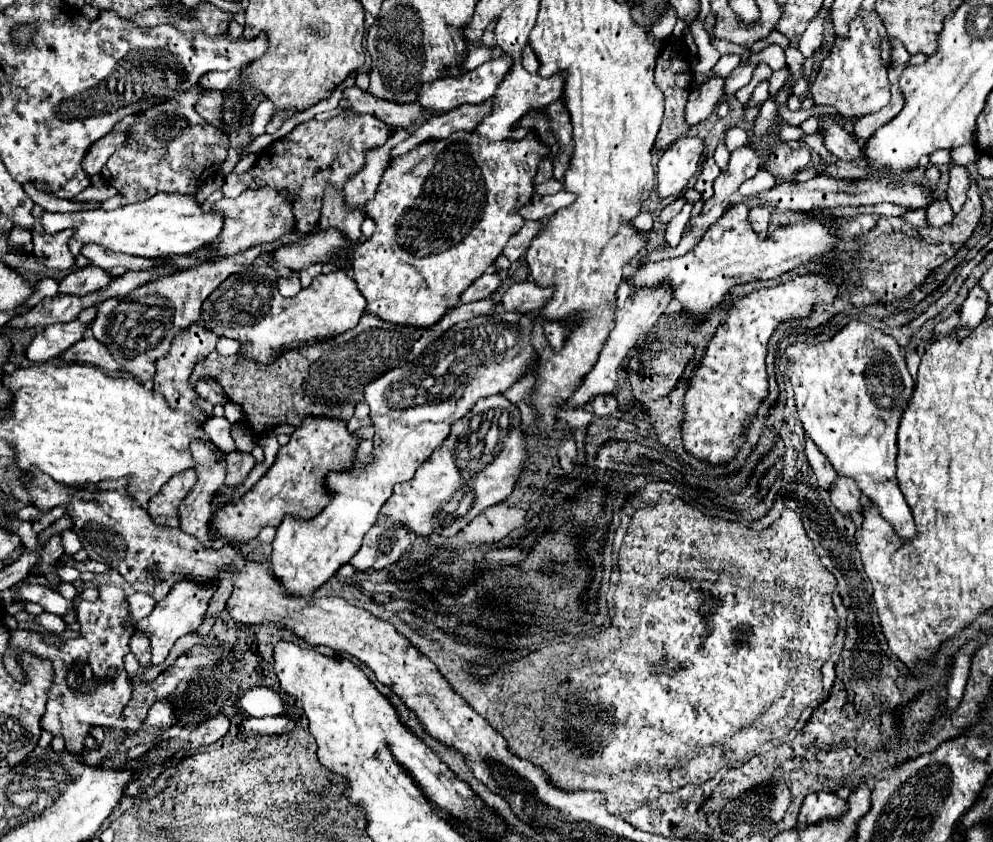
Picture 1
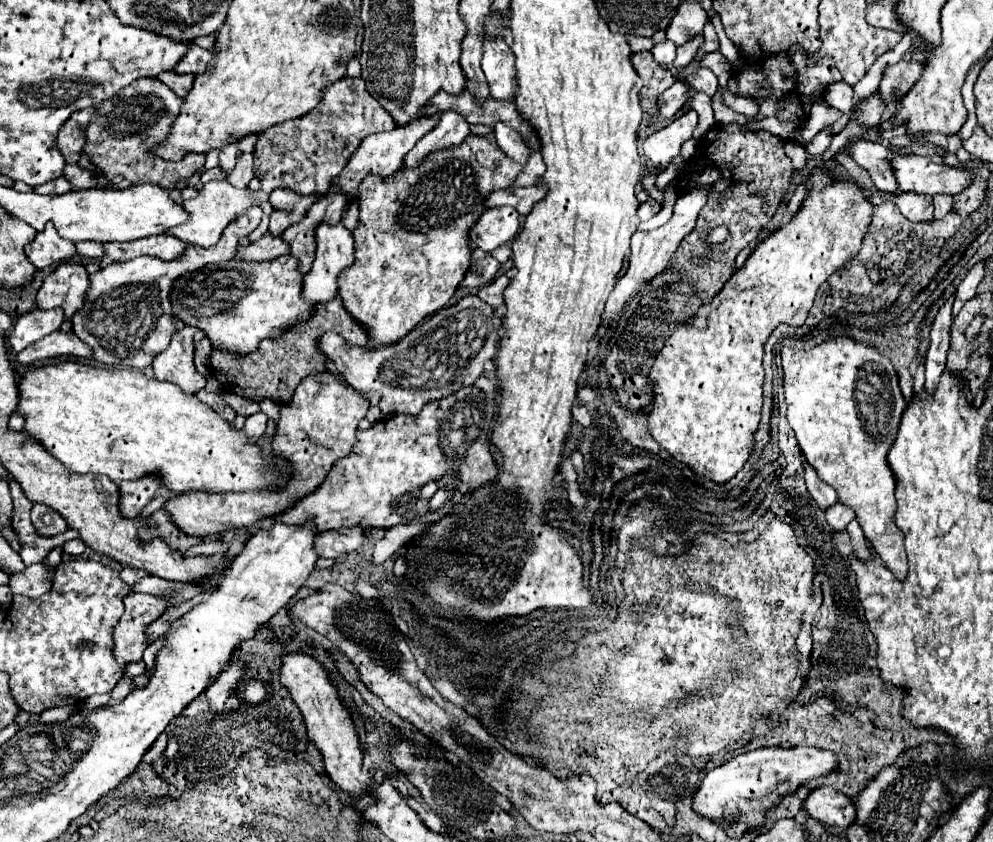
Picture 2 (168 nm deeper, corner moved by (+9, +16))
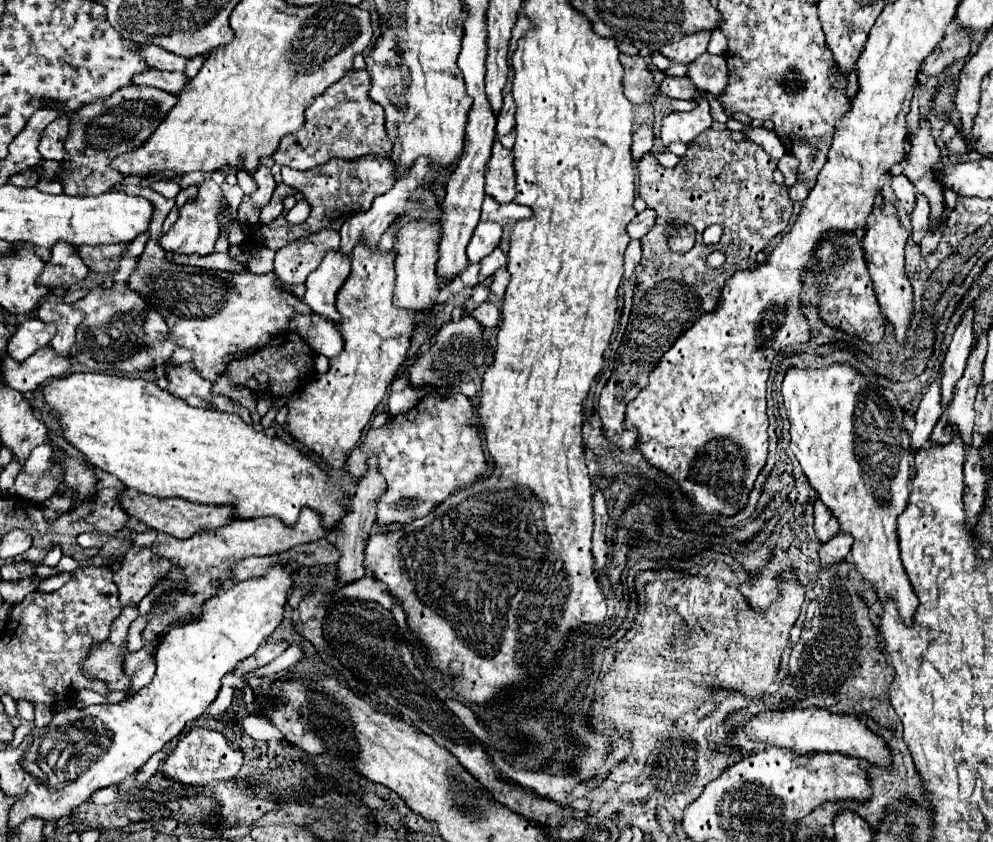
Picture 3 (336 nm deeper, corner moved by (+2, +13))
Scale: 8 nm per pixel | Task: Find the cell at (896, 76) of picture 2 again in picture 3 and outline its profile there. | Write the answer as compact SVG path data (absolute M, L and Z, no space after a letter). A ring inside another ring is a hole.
M948 31L942 43L936 47L936 51L924 61L922 73L928 79L938 79L946 67L950 67L954 61L964 59L970 53L970 33L966 31Z

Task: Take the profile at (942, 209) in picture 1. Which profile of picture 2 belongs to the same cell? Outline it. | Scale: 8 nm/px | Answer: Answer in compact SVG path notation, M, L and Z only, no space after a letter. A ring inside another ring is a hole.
M901 192L895 200L899 212L911 222L931 222L933 220L933 196L919 192Z

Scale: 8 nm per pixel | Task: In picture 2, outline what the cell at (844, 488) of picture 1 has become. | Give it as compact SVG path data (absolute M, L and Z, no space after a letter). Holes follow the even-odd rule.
M837 502L833 508L827 508L825 518L835 532L843 532L847 528L847 524L853 520L853 512L849 512L849 508L845 508L843 504Z

